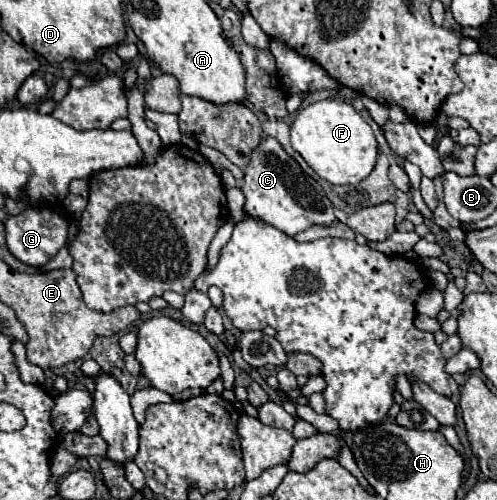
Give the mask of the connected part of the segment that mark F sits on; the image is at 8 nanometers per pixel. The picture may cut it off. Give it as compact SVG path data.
M342 99L316 101L296 113L292 123L292 147L304 161L332 185L356 185L376 165L378 143L364 117Z

